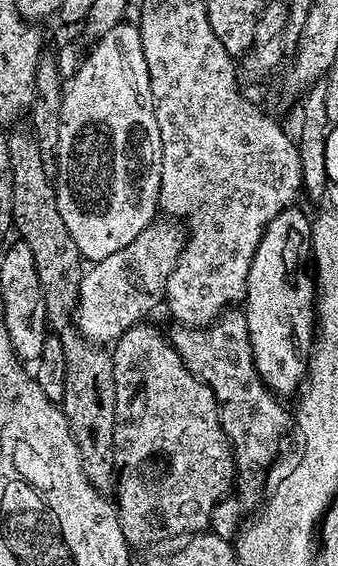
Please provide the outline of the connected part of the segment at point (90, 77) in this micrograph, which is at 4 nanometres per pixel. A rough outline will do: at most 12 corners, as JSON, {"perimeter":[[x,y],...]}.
{"perimeter":[[139,25],[63,87],[58,212],[92,264],[157,217]]}

